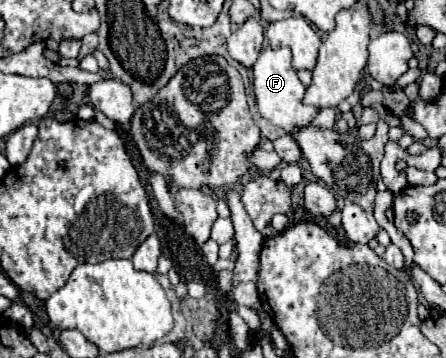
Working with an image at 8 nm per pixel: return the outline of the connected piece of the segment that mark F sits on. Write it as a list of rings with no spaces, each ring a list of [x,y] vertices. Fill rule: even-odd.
[[[264,48],[252,66],[254,72],[254,94],[258,102],[260,114],[270,120],[274,126],[280,126],[286,132],[292,132],[294,126],[306,126],[316,116],[316,108],[308,108],[302,104],[304,84],[298,80],[296,70],[292,68],[290,48]]]

